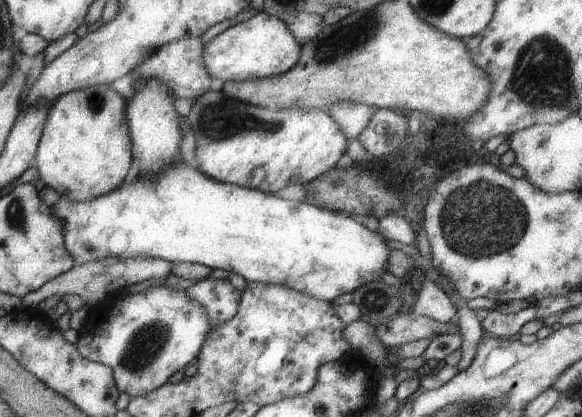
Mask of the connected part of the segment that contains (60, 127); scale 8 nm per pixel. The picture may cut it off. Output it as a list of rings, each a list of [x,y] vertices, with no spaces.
[[[112,84],[73,90],[58,97],[49,107],[37,148],[35,167],[40,172],[40,180],[74,202],[84,202],[116,190],[123,185],[134,158],[128,123],[127,99],[117,93]]]

